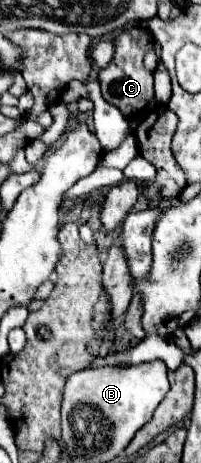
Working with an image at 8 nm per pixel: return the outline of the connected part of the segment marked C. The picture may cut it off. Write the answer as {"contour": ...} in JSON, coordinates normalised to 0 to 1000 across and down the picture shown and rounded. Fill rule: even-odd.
{"contour":[[[697,54],[657,58],[657,63],[617,63],[577,84],[567,84],[567,123],[537,136],[527,149],[507,149],[488,158],[488,175],[507,188],[507,210],[577,227],[617,253],[657,257],[687,244],[706,244],[736,222],[766,214],[766,171],[756,158],[736,158],[706,140],[706,127],[726,119],[736,106],[756,106],[756,76],[736,63],[706,63]]]}

